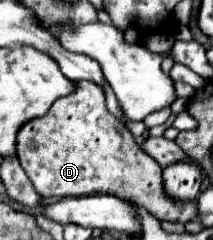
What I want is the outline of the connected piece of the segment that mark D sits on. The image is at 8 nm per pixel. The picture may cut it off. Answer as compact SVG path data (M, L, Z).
M75 82L75 92L57 98L43 118L27 122L17 134L17 158L35 190L45 198L109 192L141 204L159 220L185 224L197 218L195 202L181 204L165 196L159 164L137 146L127 126L105 108L103 90L95 82Z

